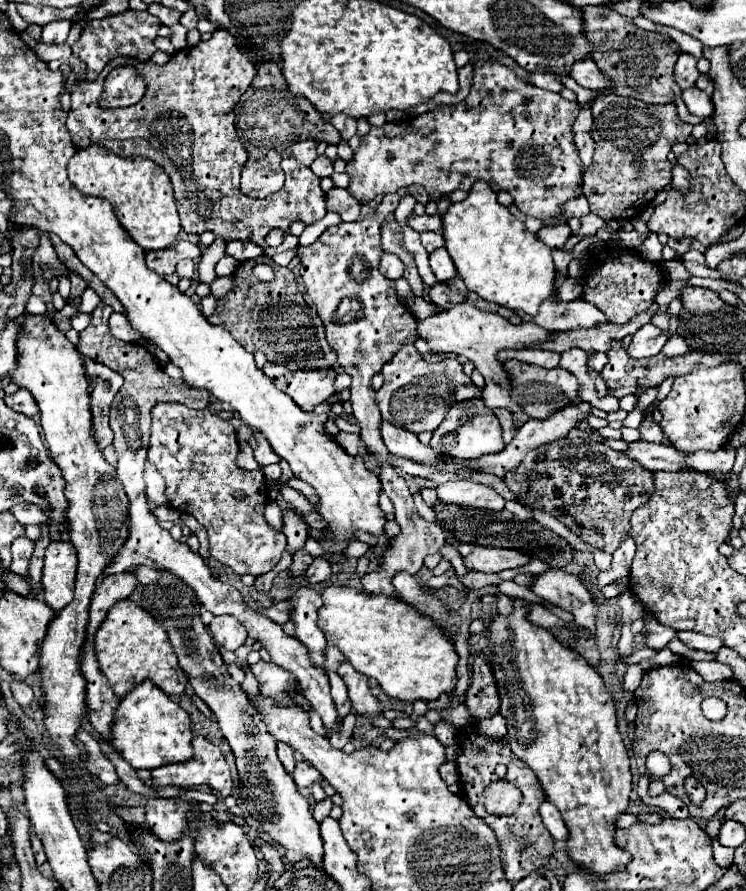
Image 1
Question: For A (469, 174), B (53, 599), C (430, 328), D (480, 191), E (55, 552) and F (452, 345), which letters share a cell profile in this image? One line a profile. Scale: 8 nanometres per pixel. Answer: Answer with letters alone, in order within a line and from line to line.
A
B E
C F
D

